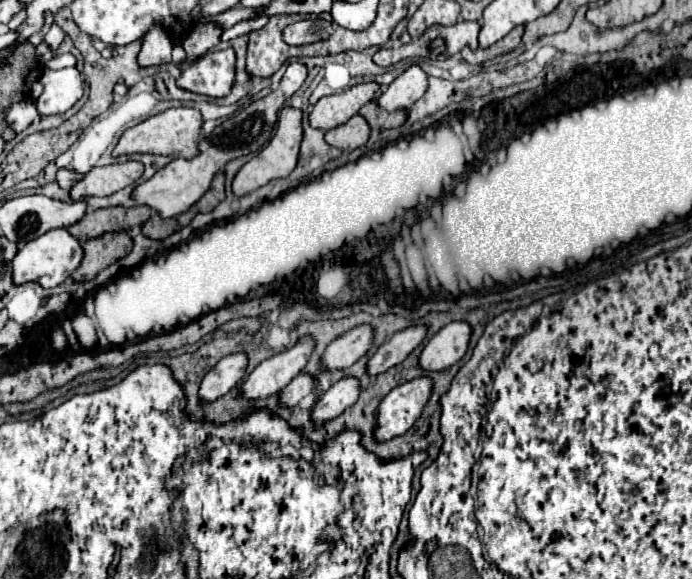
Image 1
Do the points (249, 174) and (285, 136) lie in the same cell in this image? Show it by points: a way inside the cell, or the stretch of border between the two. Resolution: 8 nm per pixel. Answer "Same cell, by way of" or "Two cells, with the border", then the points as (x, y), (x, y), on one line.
Same cell, by way of (271, 159)

